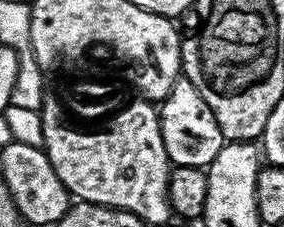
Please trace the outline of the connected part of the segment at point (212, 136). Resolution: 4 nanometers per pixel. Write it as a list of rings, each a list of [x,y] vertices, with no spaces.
[[[183,75],[177,78],[169,94],[160,102],[159,112],[163,145],[167,147],[167,155],[174,166],[205,169],[227,144],[223,131],[219,131],[219,123],[215,123],[211,107],[207,107],[207,99],[203,99],[203,95],[195,91],[195,83]]]

